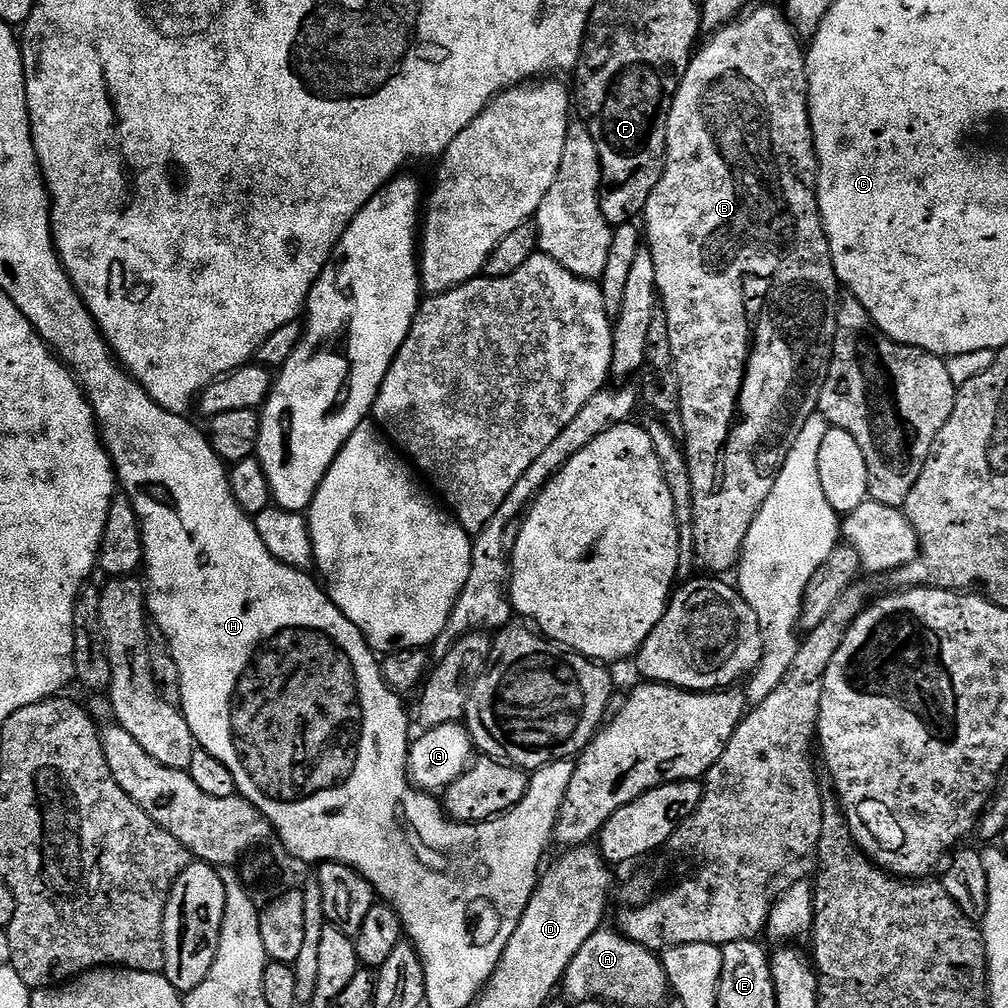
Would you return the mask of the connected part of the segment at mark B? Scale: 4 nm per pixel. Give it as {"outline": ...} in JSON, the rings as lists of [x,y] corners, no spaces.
{"outline":[[[768,4],[761,8],[753,7],[747,14],[709,35],[688,61],[688,69],[676,97],[672,99],[668,115],[668,159],[664,161],[664,173],[654,194],[650,194],[650,202],[646,202],[642,217],[643,223],[648,223],[646,247],[654,258],[658,300],[670,326],[670,346],[674,350],[680,383],[680,417],[684,427],[682,447],[688,460],[694,498],[696,563],[708,574],[724,574],[720,572],[728,572],[731,568],[733,571],[739,565],[746,534],[750,534],[750,526],[754,526],[754,518],[762,510],[766,498],[770,498],[770,490],[774,490],[774,482],[778,482],[778,474],[786,462],[786,454],[790,454],[790,446],[794,446],[794,438],[802,434],[806,418],[820,407],[822,386],[832,361],[836,311],[842,295],[842,285],[832,265],[830,246],[820,217],[820,204],[816,201],[818,165],[808,113],[806,52],[791,19],[781,9],[780,12]]]}

